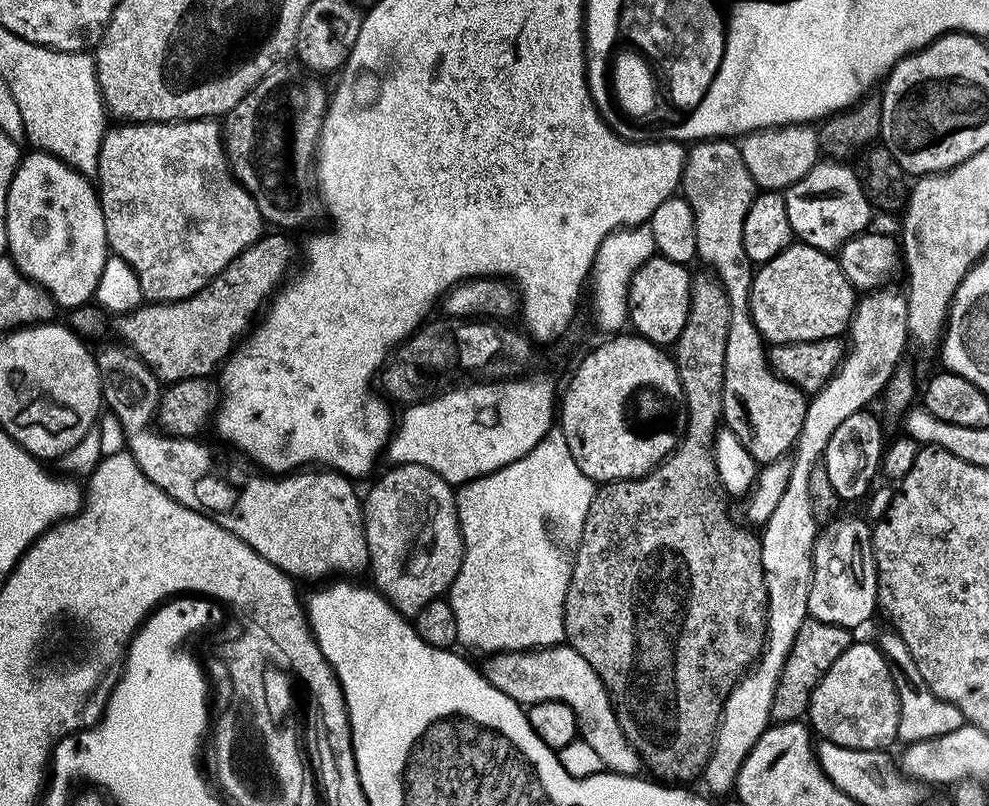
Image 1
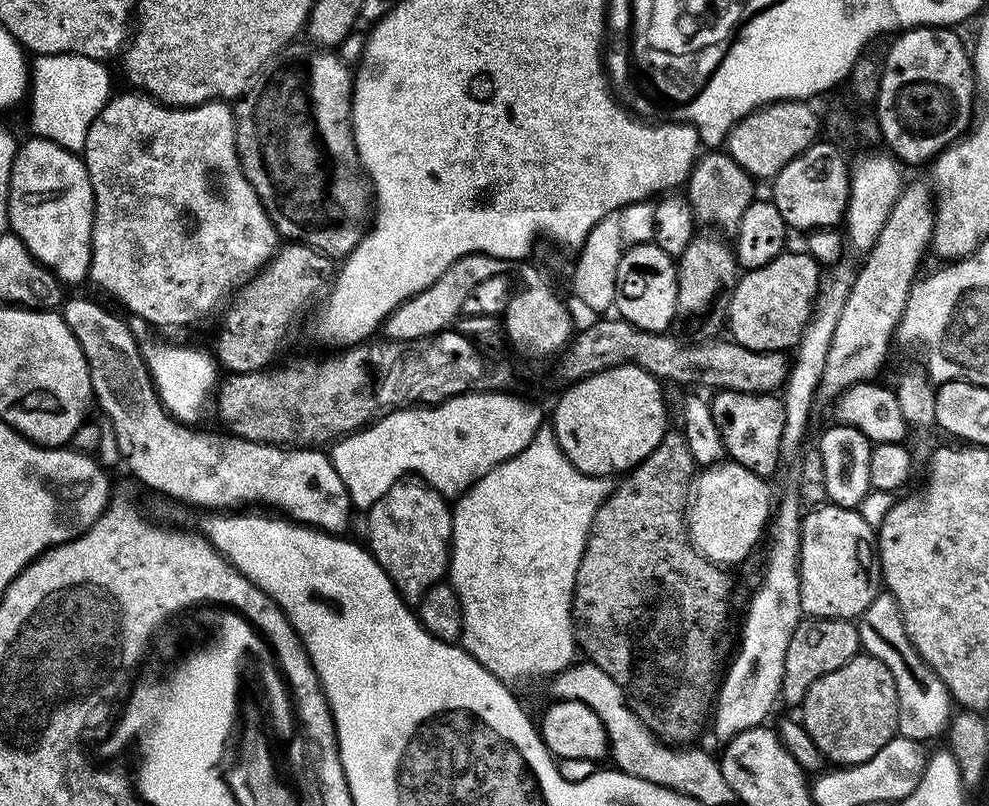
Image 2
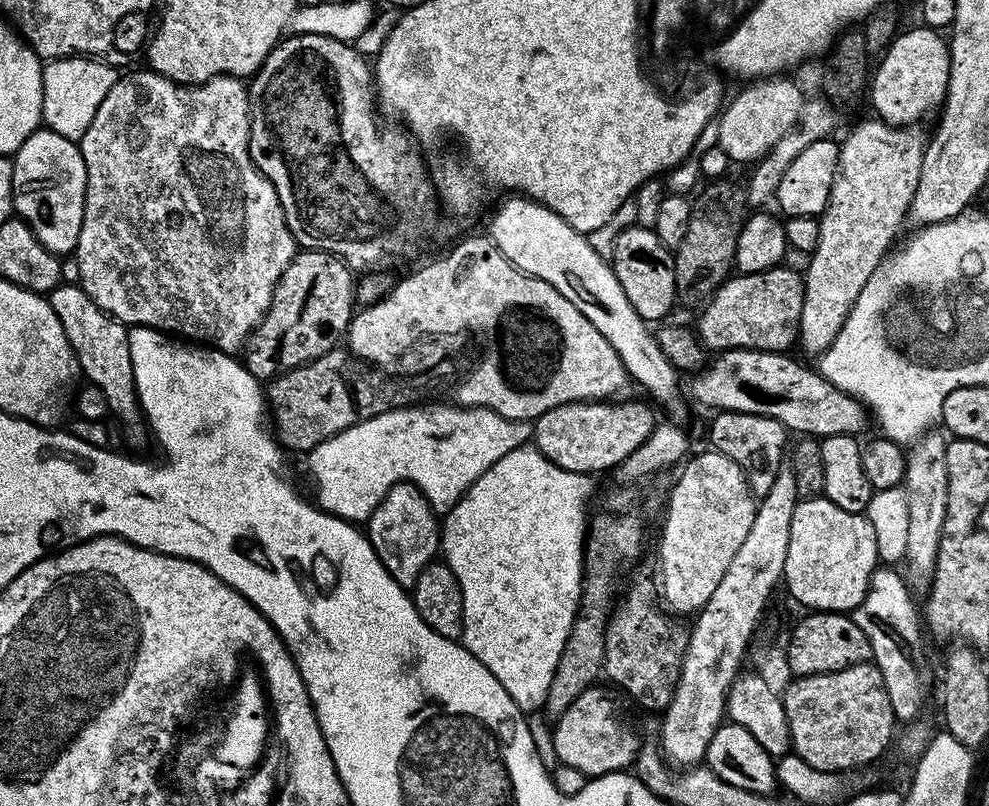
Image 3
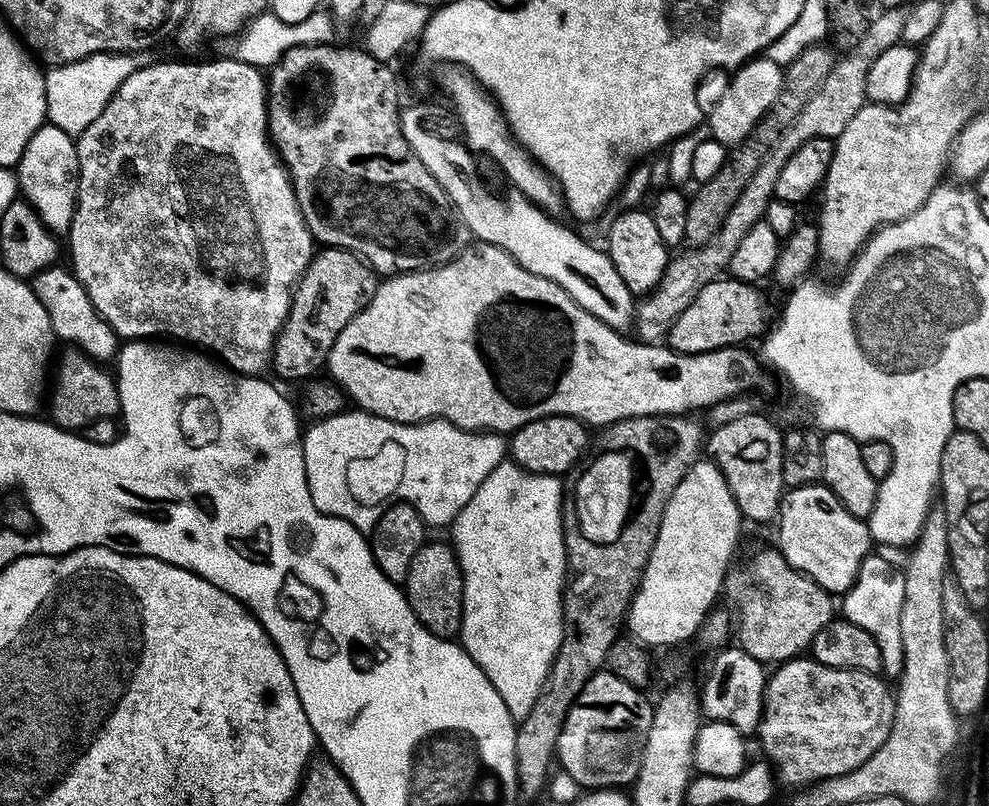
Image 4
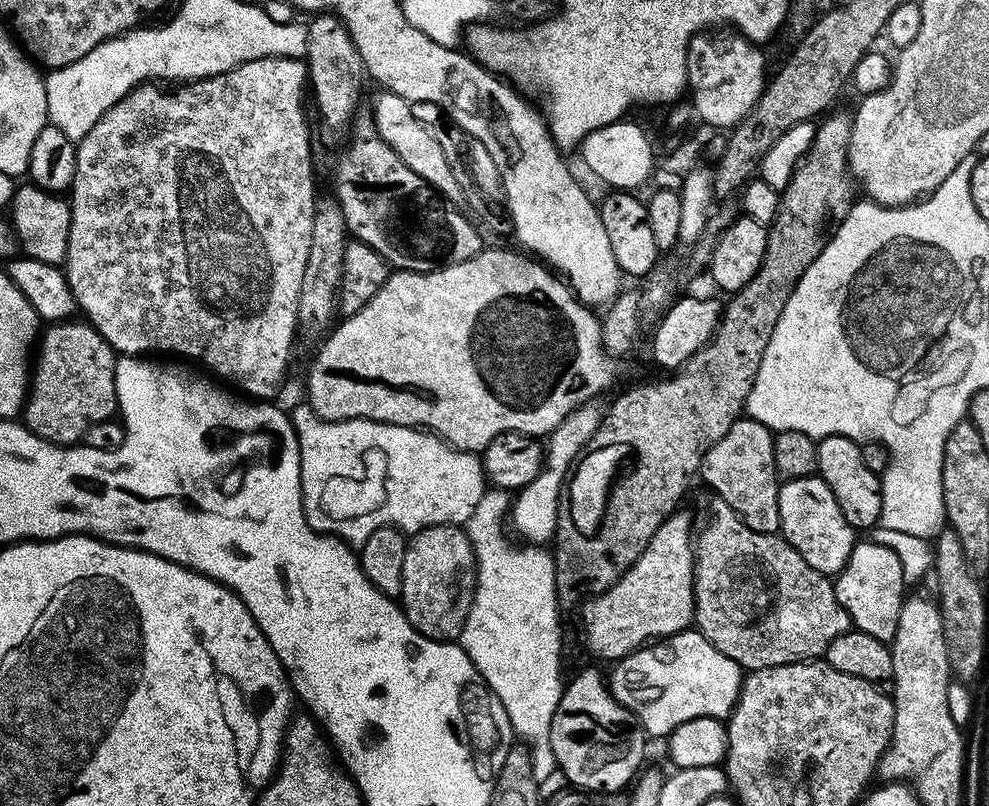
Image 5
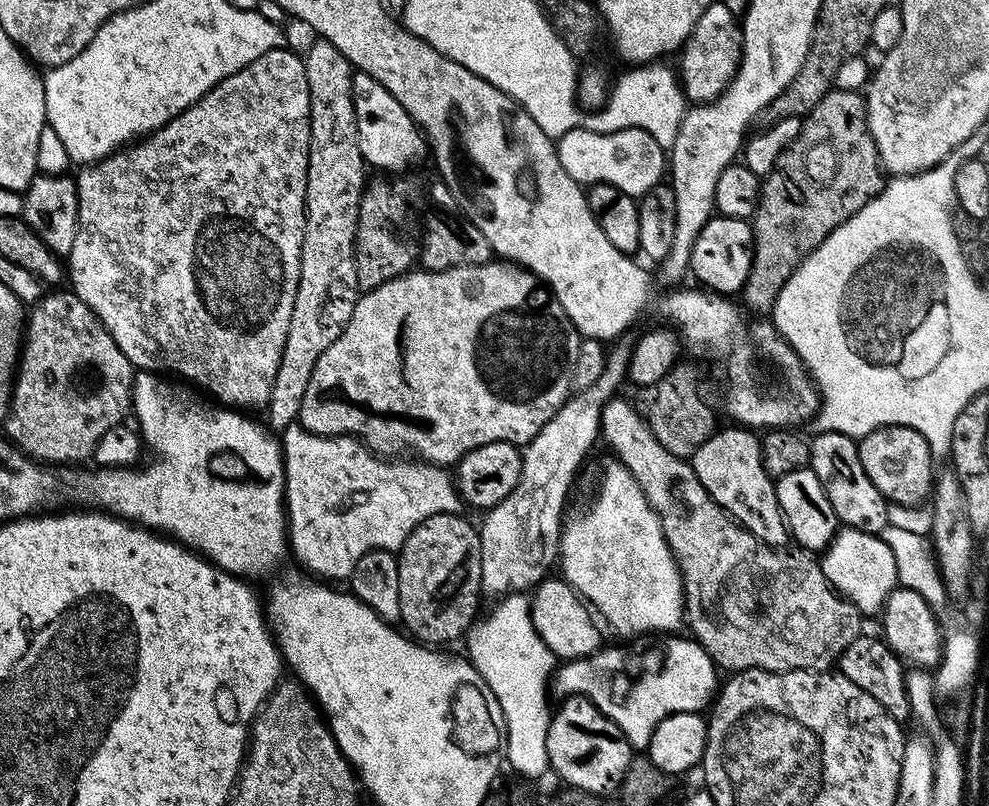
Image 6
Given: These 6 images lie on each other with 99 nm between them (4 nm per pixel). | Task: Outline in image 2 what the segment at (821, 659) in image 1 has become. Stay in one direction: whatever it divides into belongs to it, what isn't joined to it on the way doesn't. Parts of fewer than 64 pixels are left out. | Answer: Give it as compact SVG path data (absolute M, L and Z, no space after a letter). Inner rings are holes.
M825 616L801 619L790 638L790 646L786 646L786 666L782 674L780 700L799 706L806 698L806 690L810 690L810 686L814 686L814 682L818 682L822 674L830 674L830 670L846 666L846 662L850 662L860 651L860 629L853 621Z

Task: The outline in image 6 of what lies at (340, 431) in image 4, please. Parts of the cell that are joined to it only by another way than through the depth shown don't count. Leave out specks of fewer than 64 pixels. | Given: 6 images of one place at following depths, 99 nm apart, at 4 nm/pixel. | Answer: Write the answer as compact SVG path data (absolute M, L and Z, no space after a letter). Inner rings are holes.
M300 423L292 424L283 429L282 447L284 450L284 499L286 501L286 531L290 541L290 552L301 569L305 573L315 574L328 582L336 580L347 581L351 577L354 566L358 566L358 558L366 554L372 548L381 548L387 552L399 553L406 538L414 530L414 526L421 524L426 518L434 514L446 514L447 512L459 513L462 508L460 493L456 491L456 481L450 475L447 467L439 464L430 464L419 458L381 458L377 453L371 452L363 442L354 436L316 436L304 429Z

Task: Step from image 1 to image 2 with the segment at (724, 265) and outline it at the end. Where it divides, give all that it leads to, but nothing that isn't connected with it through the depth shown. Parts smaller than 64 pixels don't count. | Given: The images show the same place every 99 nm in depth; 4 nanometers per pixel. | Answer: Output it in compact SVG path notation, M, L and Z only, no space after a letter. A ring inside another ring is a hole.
M727 151L706 152L692 165L692 173L686 181L688 201L701 225L717 224L721 233L735 233L738 222L742 222L742 214L746 214L746 206L750 206L757 195L757 185L753 177L746 170L742 170L742 166L738 166L738 162L734 162L734 158ZM720 390L711 397L712 417L714 426L718 426L718 434L724 443L724 451L727 459L734 464L746 466L746 470L753 472L755 476L772 478L776 467L782 464L780 459L780 443L782 442L782 428L784 426L784 406L775 395L760 395L752 392L738 392Z

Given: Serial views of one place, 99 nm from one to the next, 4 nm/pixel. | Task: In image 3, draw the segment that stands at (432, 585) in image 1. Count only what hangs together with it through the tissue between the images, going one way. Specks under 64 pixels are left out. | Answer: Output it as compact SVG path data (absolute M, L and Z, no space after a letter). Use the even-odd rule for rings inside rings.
M405 482L392 487L384 495L384 501L372 511L366 521L366 535L390 578L394 578L398 586L410 590L418 582L418 574L422 574L422 570L426 570L426 566L433 563L441 551L441 527L438 514L420 489Z

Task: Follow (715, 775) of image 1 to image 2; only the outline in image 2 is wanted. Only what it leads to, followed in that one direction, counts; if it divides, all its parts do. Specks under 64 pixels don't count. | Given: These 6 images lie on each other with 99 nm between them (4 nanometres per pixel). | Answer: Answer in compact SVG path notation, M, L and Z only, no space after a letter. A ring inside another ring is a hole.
M920 180L905 183L874 246L867 249L865 256L868 257L860 273L855 273L846 306L842 308L842 318L838 318L838 326L834 328L830 354L826 354L826 366L818 389L821 397L835 398L851 384L863 384L879 377L876 375L894 345L896 329L900 327L912 285L921 271L920 259L924 251L929 251L933 219L933 189ZM799 491L788 492L779 497L770 520L772 545L768 548L768 561L764 564L764 577L744 612L744 625L740 628L740 645L736 648L736 657L720 684L720 693L716 696L716 721L712 728L720 742L727 742L732 737L742 734L751 728L759 728L772 712L772 707L780 700L782 674L786 666L786 646L802 619L800 606L800 521L802 519L802 501Z

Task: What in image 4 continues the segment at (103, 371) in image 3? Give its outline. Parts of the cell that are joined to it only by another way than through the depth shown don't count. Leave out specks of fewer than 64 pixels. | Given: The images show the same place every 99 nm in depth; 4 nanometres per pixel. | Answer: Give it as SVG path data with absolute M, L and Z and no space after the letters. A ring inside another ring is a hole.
M53 266L33 276L30 283L38 302L50 314L52 335L57 341L65 340L73 349L85 352L91 360L108 362L117 355L118 337L115 330L100 317L90 302L86 290L76 281L67 267Z

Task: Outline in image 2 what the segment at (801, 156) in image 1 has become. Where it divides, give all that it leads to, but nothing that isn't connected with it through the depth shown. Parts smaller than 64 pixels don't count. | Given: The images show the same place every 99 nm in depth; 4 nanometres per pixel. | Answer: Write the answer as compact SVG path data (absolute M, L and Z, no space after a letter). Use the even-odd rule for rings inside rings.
M778 100L742 117L726 137L728 155L757 181L771 181L780 173L782 166L786 166L786 162L798 158L798 154L817 143L822 132L822 120L819 115L816 117L810 105L802 100Z

